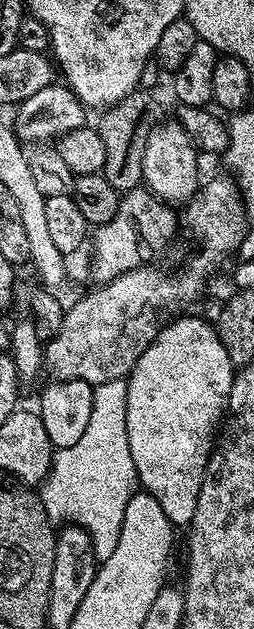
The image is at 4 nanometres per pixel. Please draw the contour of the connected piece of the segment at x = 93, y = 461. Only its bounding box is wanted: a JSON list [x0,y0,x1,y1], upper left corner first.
[38,379,140,562]

